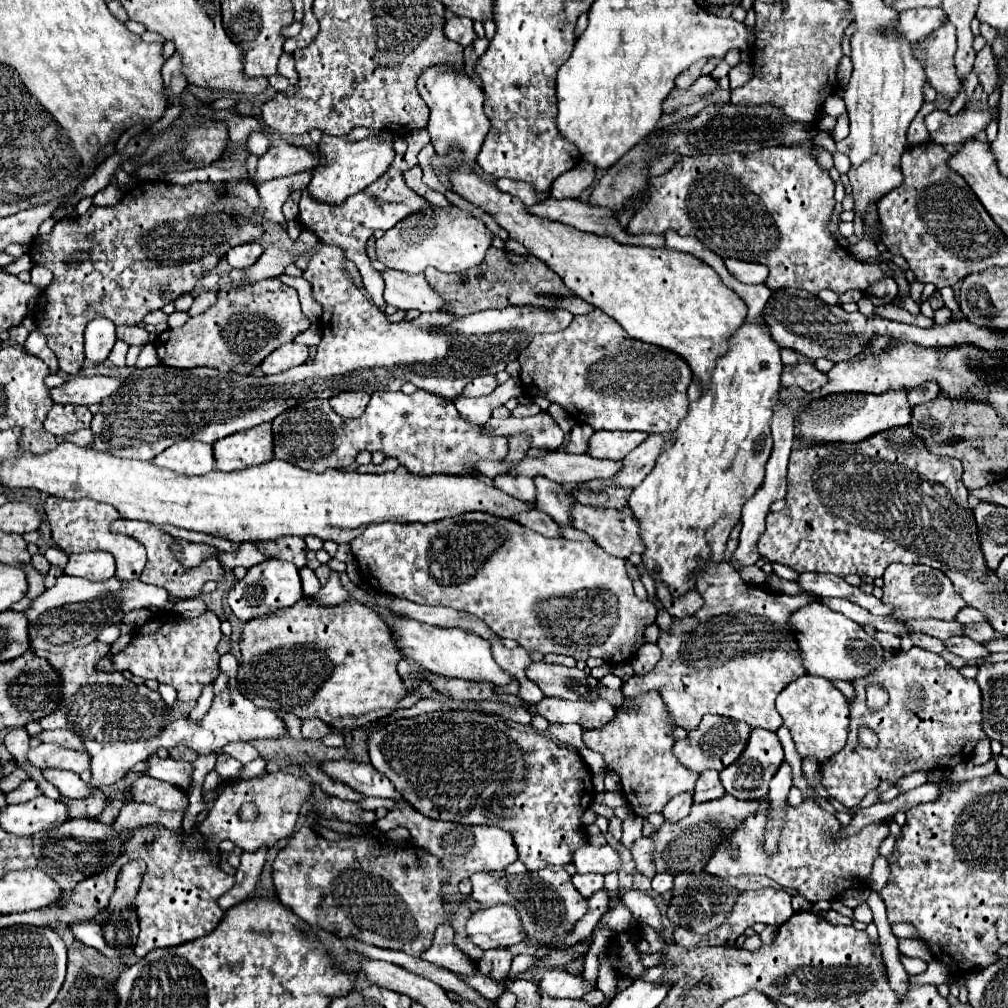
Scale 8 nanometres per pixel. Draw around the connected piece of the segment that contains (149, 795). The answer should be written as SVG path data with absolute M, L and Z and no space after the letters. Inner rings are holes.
M140 777L130 787L130 799L136 803L150 803L164 811L186 811L188 793L176 789L170 783L156 781L152 777Z

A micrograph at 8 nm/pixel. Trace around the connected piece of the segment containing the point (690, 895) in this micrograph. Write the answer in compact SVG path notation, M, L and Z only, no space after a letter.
M704 871L684 873L674 877L672 899L666 915L676 927L688 927L698 935L704 935L710 933L710 929L716 929L716 925L724 923L724 917L728 917L728 913L734 909L738 895L740 891L734 885L730 885L726 879L712 877L710 873Z

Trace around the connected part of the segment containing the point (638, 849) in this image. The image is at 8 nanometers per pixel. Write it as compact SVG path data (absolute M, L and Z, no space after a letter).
M640 837L638 841L634 841L632 845L632 857L636 861L636 869L648 877L656 875L656 865L652 865L652 849L654 849L654 841Z

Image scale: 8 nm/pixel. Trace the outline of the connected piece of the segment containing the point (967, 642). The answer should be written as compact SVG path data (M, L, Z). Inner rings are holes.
M960 635L960 637L950 637L948 641L944 641L944 647L946 647L948 651L956 653L956 655L962 657L962 659L982 659L982 657L988 655L988 651L986 651L984 645L972 641L972 639L964 637L964 635Z

